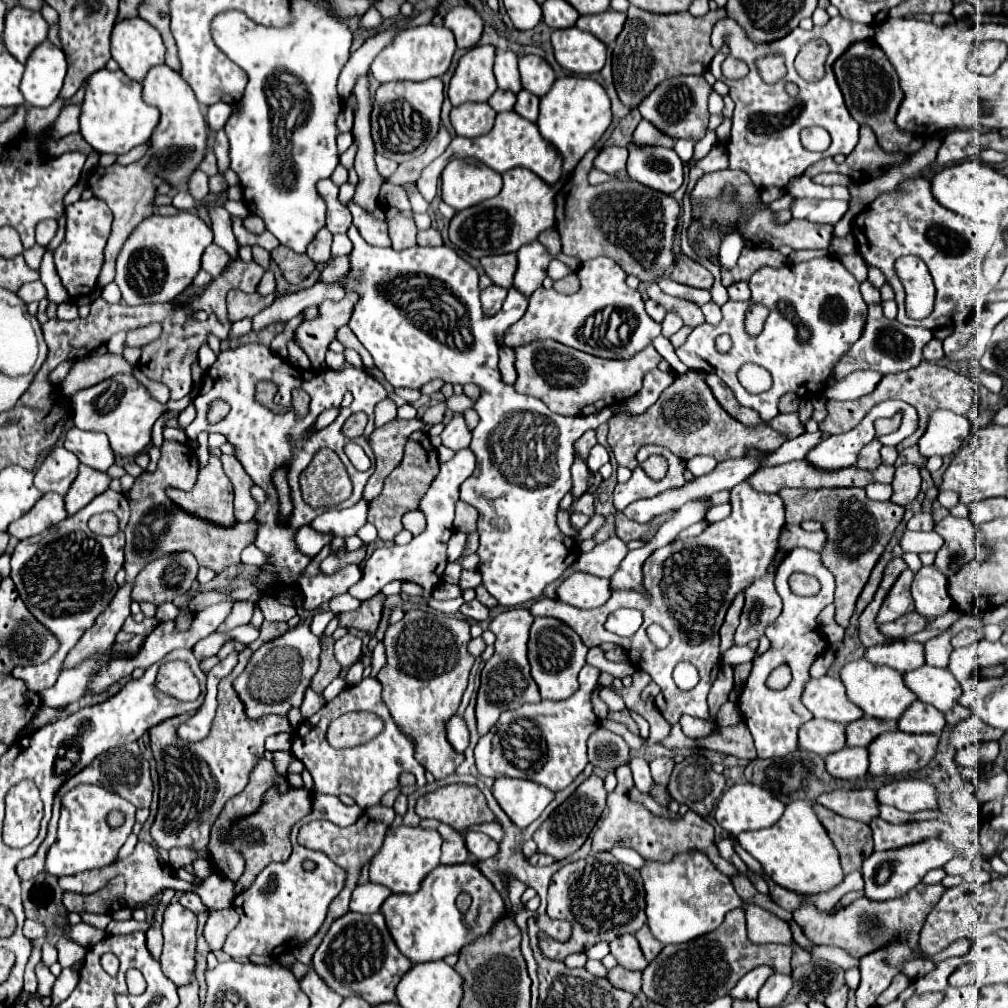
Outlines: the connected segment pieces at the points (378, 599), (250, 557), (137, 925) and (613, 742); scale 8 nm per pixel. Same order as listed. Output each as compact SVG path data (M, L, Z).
M380 592L372 600L362 602L358 610L342 612L340 618L338 618L338 626L356 628L356 630L362 630L362 632L368 632L368 634L374 636L374 632L378 630L378 624L382 620L384 600L386 600L386 596Z
M250 544L244 552L242 552L242 564L248 564L248 566L262 566L264 562L268 560L268 556L254 545Z
M134 919L126 921L115 921L111 920L106 928L106 932L109 935L125 935L133 931L143 931L146 932L150 924L147 922L138 922Z
M598 728L588 738L588 758L590 758L590 764L594 766L614 770L628 760L628 752L630 752L628 744L620 736L604 728Z

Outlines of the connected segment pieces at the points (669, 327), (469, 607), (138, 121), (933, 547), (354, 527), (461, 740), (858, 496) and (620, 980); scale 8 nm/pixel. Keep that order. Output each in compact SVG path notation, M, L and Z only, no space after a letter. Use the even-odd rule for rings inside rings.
M666 314L666 318L664 318L664 322L662 322L662 336L672 336L674 332L678 332L680 328L682 328L684 324L682 324L682 320L676 316L676 314Z
M478 600L464 602L462 608L460 608L460 612L462 612L466 618L472 618L472 620L476 620L476 622L488 620L488 616L490 616L490 610L488 610L482 602L478 602Z
M106 68L88 78L86 98L80 114L80 134L100 154L126 154L138 144L146 144L160 120L160 110L142 98L142 86L130 80L122 70L110 72Z
M906 530L900 546L904 552L914 552L914 554L922 554L922 552L938 552L940 546L944 544L944 538L940 538L940 534L932 532L910 532Z
M360 500L356 506L348 510L330 508L324 514L320 514L310 524L310 528L314 528L320 534L334 534L342 538L354 536L366 524L366 510L368 510L368 504L364 500Z
M454 714L452 718L448 718L444 722L444 728L446 728L446 738L450 740L450 746L456 748L456 752L464 752L468 748L468 740L470 740L466 720L462 716Z
M782 488L780 498L786 508L786 524L802 524L804 520L824 522L828 542L822 552L824 566L836 576L836 622L848 628L848 620L854 614L854 604L866 586L872 568L880 560L886 544L890 542L896 526L904 516L904 508L894 502L870 500L864 488Z
M616 966L608 972L608 980L612 986L628 990L632 994L638 994L642 990L642 972L634 972L634 970L626 970L622 966Z

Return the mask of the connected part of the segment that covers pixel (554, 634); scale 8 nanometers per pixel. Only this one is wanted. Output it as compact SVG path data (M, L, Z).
M538 616L530 628L528 660L532 666L532 678L540 688L542 698L564 700L578 688L578 672L586 664L588 646L576 632L552 616Z

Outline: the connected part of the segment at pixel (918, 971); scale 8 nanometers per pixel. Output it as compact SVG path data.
M914 959L906 962L902 966L902 973L910 976L911 978L920 978L935 968L935 963L932 960Z

